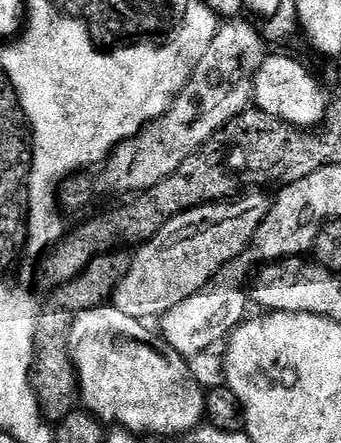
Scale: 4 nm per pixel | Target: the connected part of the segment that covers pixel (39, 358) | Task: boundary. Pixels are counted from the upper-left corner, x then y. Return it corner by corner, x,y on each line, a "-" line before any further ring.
124,252
100,254
73,282
67,282
65,286
55,287
51,291
52,295
46,300
43,299
38,324
36,325
36,351
32,357
32,391
36,393
40,413
50,424
59,424
63,418
70,416
70,412
77,409
78,406
80,381
76,379
76,365
72,363
72,348
68,344
68,333
74,324
74,320
82,312
105,305
115,295
118,284
126,276
131,263
132,258
129,255
124,255

